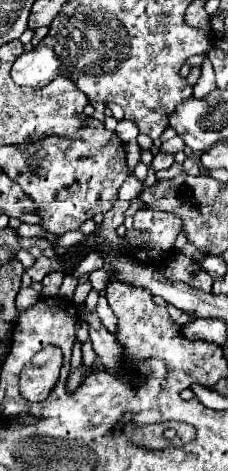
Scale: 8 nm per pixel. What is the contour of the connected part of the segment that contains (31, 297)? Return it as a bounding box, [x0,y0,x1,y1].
[17,287,39,313]

